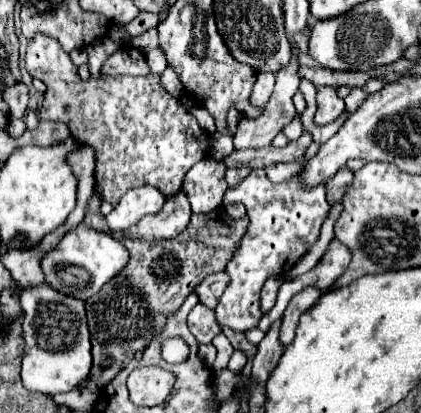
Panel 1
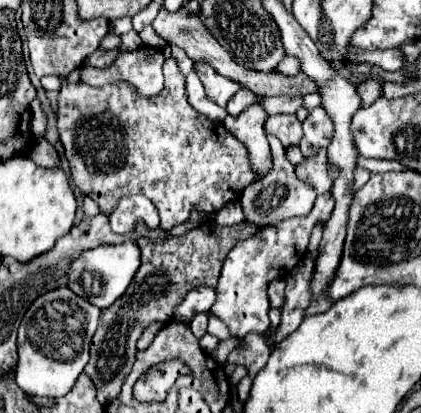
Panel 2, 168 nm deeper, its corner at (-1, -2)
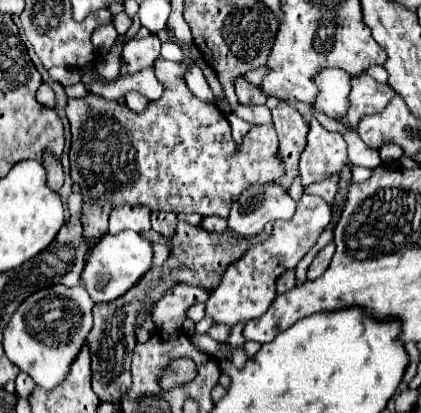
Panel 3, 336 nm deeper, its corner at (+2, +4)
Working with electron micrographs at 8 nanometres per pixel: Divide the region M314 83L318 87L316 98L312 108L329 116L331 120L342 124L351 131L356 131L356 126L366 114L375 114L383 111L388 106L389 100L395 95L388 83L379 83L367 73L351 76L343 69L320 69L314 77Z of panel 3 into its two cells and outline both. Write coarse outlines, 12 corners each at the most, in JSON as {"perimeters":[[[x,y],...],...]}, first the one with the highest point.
{"perimeters":[[[320,69],[312,108],[344,126],[351,74]],[[365,72],[353,76],[344,126],[383,111],[395,92]]]}

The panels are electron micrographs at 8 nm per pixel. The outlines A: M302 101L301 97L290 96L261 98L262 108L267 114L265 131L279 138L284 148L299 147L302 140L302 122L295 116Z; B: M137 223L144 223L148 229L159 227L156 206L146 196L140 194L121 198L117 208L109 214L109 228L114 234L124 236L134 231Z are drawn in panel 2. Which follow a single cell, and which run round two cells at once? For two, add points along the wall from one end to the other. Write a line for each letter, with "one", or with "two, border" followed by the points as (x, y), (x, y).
A: two, border (294, 114), (277, 113), (267, 117)
B: one

